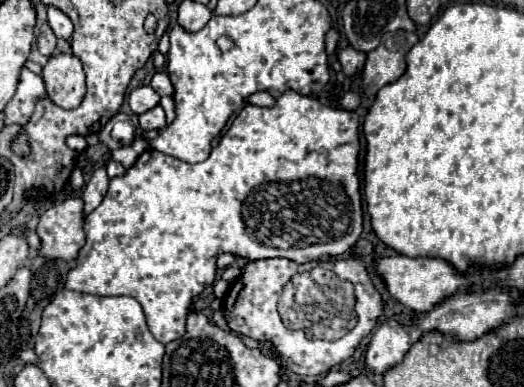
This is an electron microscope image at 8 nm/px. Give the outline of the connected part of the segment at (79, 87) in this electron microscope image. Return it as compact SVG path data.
M73 54L51 56L43 66L43 82L47 86L47 96L61 108L77 108L85 96L83 64Z

